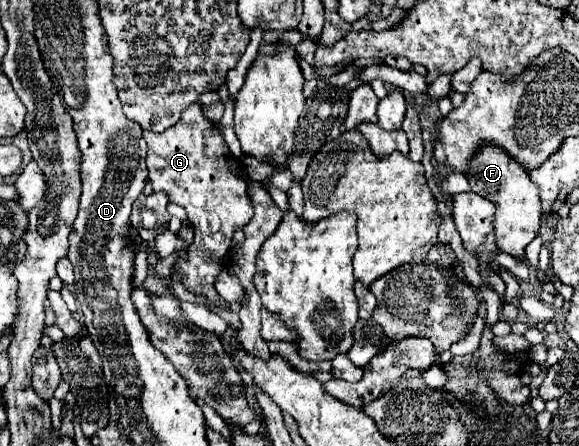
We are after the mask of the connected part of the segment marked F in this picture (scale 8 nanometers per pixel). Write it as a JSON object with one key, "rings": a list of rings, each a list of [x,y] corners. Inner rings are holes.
{"rings":[[[486,144],[472,156],[472,160],[468,160],[466,178],[470,182],[472,192],[492,200],[498,206],[494,216],[498,248],[516,258],[522,258],[524,248],[536,238],[540,230],[540,216],[542,216],[540,190],[530,180],[528,170],[516,158],[512,158],[504,148]]]}

